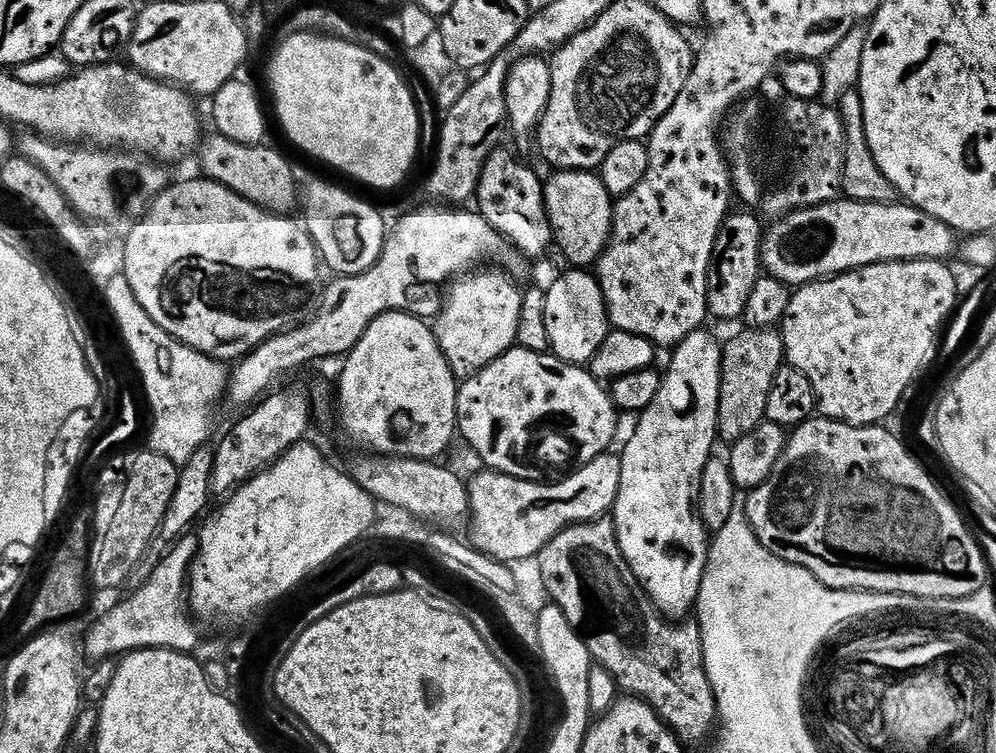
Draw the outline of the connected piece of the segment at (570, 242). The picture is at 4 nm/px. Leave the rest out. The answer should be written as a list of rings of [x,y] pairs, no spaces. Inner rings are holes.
[[[556,170],[551,173],[552,177],[547,177],[544,186],[544,205],[548,211],[548,221],[552,224],[552,239],[555,247],[560,247],[560,252],[569,260],[569,265],[575,266],[580,270],[588,270],[599,261],[600,257],[604,255],[604,251],[608,249],[608,245],[612,238],[612,222],[614,219],[614,197],[606,190],[606,186],[601,182],[599,175],[595,171],[589,170],[587,172],[573,172],[571,170]]]

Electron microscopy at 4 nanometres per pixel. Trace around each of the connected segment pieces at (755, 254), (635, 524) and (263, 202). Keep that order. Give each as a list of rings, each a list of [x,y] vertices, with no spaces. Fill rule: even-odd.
[[[731,213],[724,222],[713,250],[708,274],[707,304],[709,315],[720,320],[743,317],[754,282],[759,280],[763,261],[760,259],[764,226],[752,214]]]
[[[681,343],[673,351],[677,352],[668,364],[668,373],[663,373],[654,402],[639,413],[640,421],[620,456],[620,485],[616,488],[614,523],[624,563],[634,570],[640,585],[648,591],[648,599],[668,618],[687,617],[684,615],[697,607],[710,545],[710,532],[704,529],[706,524],[698,511],[698,497],[703,470],[714,456],[712,443],[718,440],[723,351],[720,344],[692,343]]]
[[[213,134],[199,145],[198,157],[204,167],[203,175],[209,180],[217,180],[232,192],[237,192],[259,208],[267,208],[277,214],[291,213],[291,208],[298,204],[298,184],[292,168],[269,146],[259,144],[239,144],[227,140],[225,136]]]

